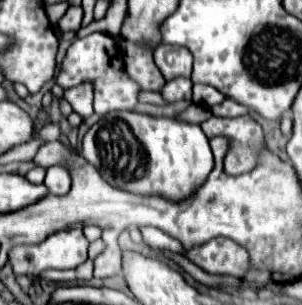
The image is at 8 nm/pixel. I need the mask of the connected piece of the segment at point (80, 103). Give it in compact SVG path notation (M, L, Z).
M82 84L80 88L70 88L68 92L64 92L64 98L70 102L72 110L78 112L82 118L88 118L94 114L94 110L92 110L92 86L90 84Z

